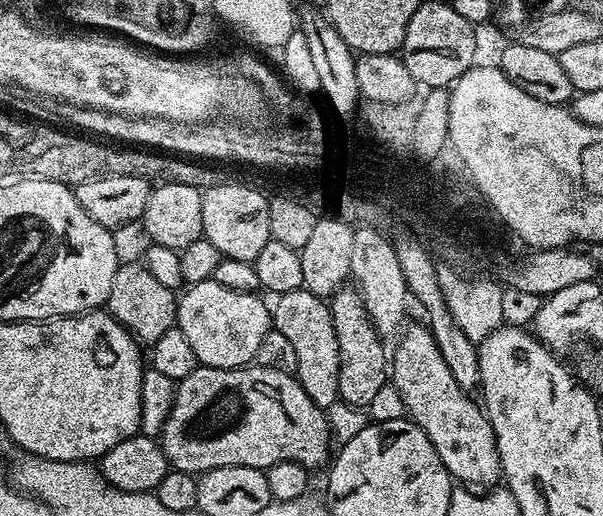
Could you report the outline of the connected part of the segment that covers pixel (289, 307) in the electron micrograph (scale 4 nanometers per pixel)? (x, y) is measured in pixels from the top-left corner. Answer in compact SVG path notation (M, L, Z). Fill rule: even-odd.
M307 288L279 293L275 297L276 305L271 305L272 328L281 332L294 345L296 371L302 390L310 394L318 407L327 410L333 402L340 399L338 394L338 334L334 334L334 318L327 299L315 296Z

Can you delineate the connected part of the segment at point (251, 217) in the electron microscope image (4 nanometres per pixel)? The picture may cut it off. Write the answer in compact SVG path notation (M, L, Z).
M247 182L232 186L214 186L202 192L203 239L209 240L220 251L221 257L229 256L239 260L255 262L262 246L272 239L268 218L269 197L263 196Z

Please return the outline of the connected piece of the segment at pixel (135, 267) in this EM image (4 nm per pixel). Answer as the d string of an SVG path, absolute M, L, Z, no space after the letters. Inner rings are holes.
M124 262L114 274L106 311L137 342L144 346L151 346L154 342L158 342L158 338L162 338L162 334L166 334L166 330L176 327L177 303L177 293L173 289L162 286L162 282L157 282L154 274L150 274L150 270L146 270L144 263L128 264L128 262Z

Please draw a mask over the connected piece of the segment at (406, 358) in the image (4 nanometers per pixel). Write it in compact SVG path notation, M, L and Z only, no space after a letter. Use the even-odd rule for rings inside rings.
M410 324L401 331L390 360L390 382L402 395L407 415L434 442L434 450L438 450L438 458L442 458L453 481L476 490L499 485L500 455L488 413L455 381L427 325Z

